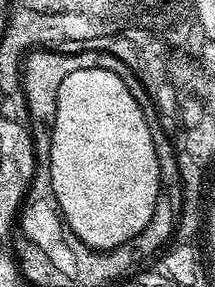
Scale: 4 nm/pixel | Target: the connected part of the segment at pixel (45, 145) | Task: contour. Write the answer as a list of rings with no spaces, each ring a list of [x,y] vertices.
[[[36,49],[31,52],[25,58],[22,64],[22,82],[24,85],[24,103],[28,107],[28,119],[30,120],[30,134],[32,137],[32,148],[36,154],[36,172],[32,174],[32,182],[28,185],[28,193],[24,197],[24,202],[18,212],[19,219],[18,223],[21,231],[18,241],[26,241],[26,245],[34,247],[36,243],[32,239],[36,239],[40,243],[40,211],[54,211],[54,205],[58,203],[52,203],[52,198],[54,197],[54,185],[52,184],[52,178],[50,177],[50,149],[52,148],[52,123],[56,119],[56,97],[57,91],[62,85],[62,81],[66,77],[70,77],[70,73],[74,73],[78,69],[90,69],[91,67],[97,67],[98,69],[106,69],[107,71],[112,71],[118,77],[124,79],[124,84],[126,89],[130,89],[130,93],[134,93],[134,101],[138,101],[138,105],[142,109],[142,117],[146,117],[146,125],[150,128],[150,141],[154,141],[154,153],[158,157],[158,165],[161,166],[163,163],[168,163],[168,167],[172,167],[173,161],[176,159],[177,150],[174,146],[173,140],[168,140],[168,135],[164,132],[164,127],[162,124],[162,116],[156,109],[155,101],[153,101],[150,93],[147,89],[143,87],[142,82],[139,81],[138,77],[134,75],[118,59],[118,57],[112,57],[110,53],[106,52],[96,52],[96,51],[82,51],[77,50],[76,55],[68,55],[72,53],[65,53],[60,49]]]

